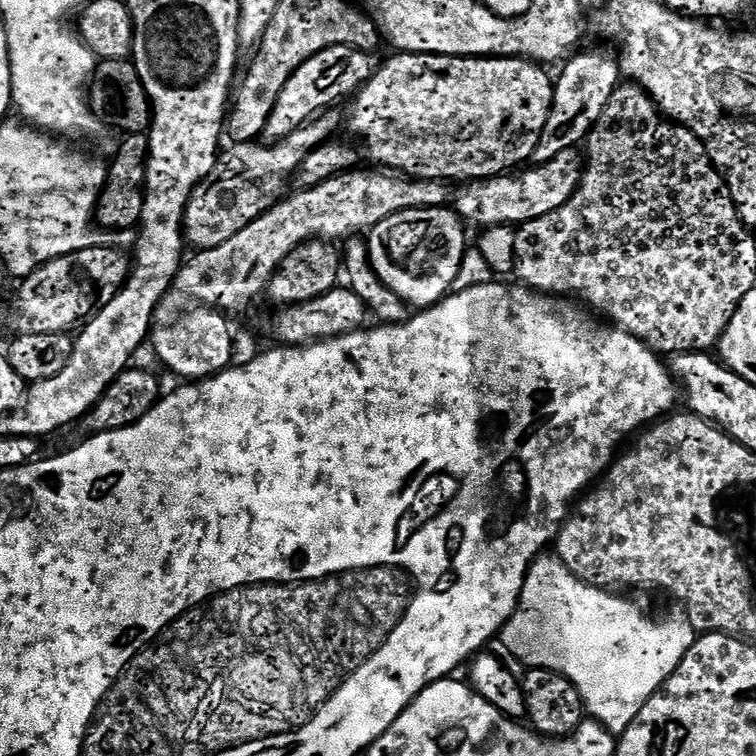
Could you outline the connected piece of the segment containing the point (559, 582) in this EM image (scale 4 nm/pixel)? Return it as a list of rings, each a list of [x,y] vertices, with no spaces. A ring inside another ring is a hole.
[[[541,554],[529,566],[520,600],[498,633],[498,640],[504,643],[505,650],[517,656],[524,666],[562,673],[578,690],[587,715],[613,734],[624,732],[630,722],[638,718],[638,710],[642,710],[642,706],[646,706],[648,699],[666,683],[670,674],[674,674],[698,635],[687,618],[675,620],[668,616],[665,620],[655,620],[624,596],[627,595],[582,582],[561,562],[559,556]]]

